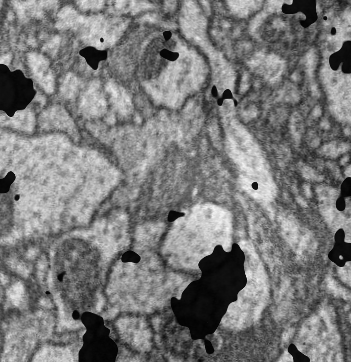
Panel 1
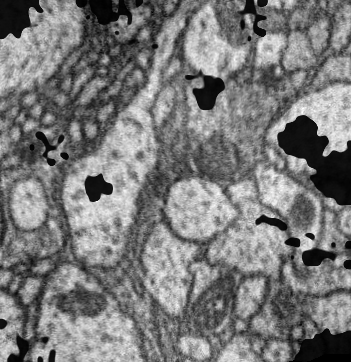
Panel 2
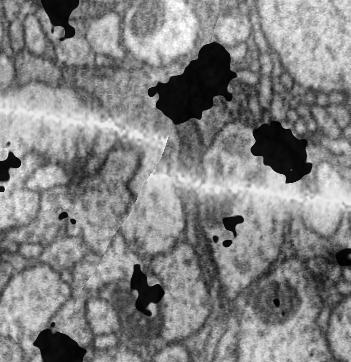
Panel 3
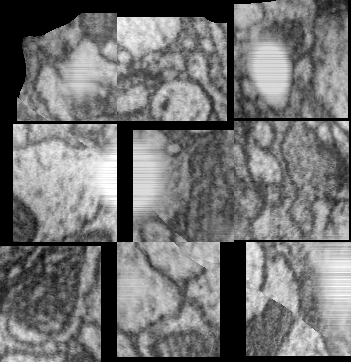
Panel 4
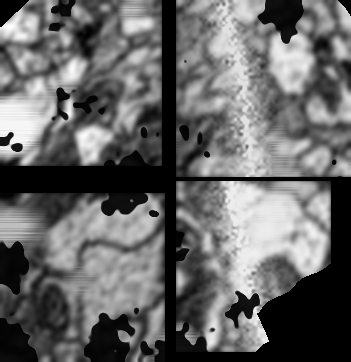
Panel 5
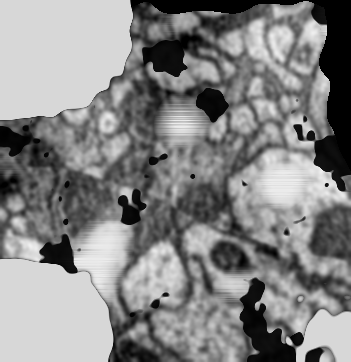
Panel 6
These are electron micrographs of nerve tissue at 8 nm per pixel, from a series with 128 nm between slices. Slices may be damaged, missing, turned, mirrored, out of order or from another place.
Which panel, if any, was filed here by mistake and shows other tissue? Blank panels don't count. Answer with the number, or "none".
none

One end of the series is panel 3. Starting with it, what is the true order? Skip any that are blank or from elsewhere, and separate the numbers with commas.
3, 2, 1, 4, 5, 6

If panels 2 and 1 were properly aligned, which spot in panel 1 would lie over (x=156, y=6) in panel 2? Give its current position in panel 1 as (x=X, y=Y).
(x=240, y=47)

